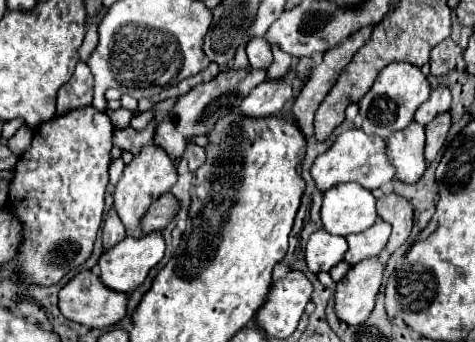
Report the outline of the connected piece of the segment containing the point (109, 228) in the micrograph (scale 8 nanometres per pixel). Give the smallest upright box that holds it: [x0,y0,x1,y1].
[102,207,126,249]

